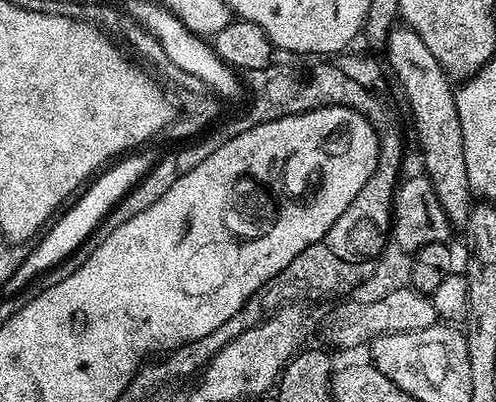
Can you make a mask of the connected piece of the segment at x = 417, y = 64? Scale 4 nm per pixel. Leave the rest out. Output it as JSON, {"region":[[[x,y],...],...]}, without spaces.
{"region":[[[406,26],[392,28],[385,45],[386,52],[386,67],[392,77],[399,76],[399,84],[403,87],[404,94],[407,95],[411,116],[415,119],[415,136],[419,139],[420,150],[423,151],[422,171],[430,178],[433,190],[437,194],[437,202],[441,202],[441,210],[445,210],[451,225],[463,226],[470,216],[473,193],[469,186],[469,170],[465,170],[465,140],[462,138],[461,121],[457,114],[456,89],[453,85],[451,86],[452,77],[444,72],[437,62],[437,58],[433,58],[429,46],[425,46],[425,42],[421,42],[421,38],[412,28]]]}

